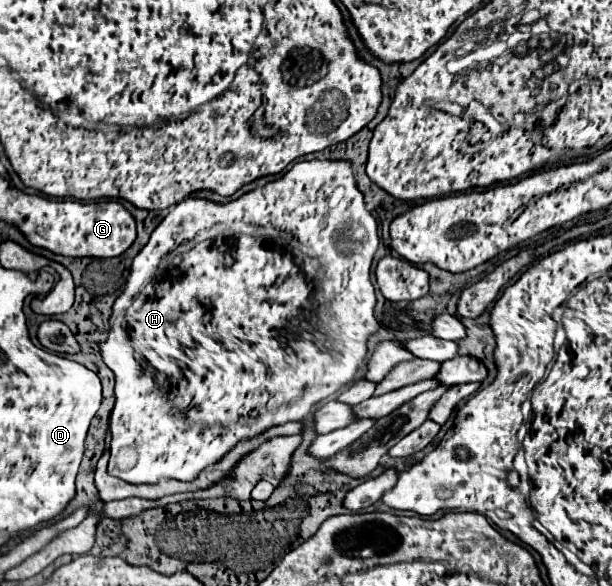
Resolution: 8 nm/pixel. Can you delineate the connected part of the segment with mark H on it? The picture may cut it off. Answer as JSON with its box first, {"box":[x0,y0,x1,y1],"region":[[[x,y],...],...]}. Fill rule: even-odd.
{"box":[99,158,381,484],"region":[[[313,158],[313,160],[305,160],[305,162],[295,162],[293,168],[287,170],[281,178],[271,180],[271,182],[267,182],[265,186],[257,186],[255,190],[245,192],[245,194],[241,194],[237,200],[231,200],[231,202],[225,202],[225,204],[213,202],[213,200],[207,200],[207,198],[193,198],[193,196],[181,200],[181,202],[161,220],[161,224],[153,230],[149,242],[133,259],[129,278],[127,278],[127,284],[125,284],[125,290],[123,290],[123,294],[121,294],[121,296],[115,300],[115,304],[113,304],[113,312],[111,312],[111,318],[109,318],[107,340],[99,342],[99,350],[101,350],[103,362],[105,362],[105,364],[113,370],[113,374],[115,374],[115,398],[117,398],[117,400],[115,400],[115,408],[113,408],[113,412],[111,412],[111,434],[113,434],[113,440],[111,440],[111,450],[109,450],[109,452],[111,452],[111,456],[109,456],[109,472],[111,472],[113,476],[117,476],[117,478],[129,482],[129,484],[155,484],[155,482],[159,482],[159,480],[163,480],[163,478],[175,478],[175,480],[185,480],[185,482],[195,480],[195,478],[201,474],[201,470],[205,470],[207,466],[217,464],[217,462],[219,462],[235,444],[239,444],[241,440],[249,440],[249,438],[253,438],[253,436],[257,436],[257,434],[269,430],[271,426],[279,426],[279,424],[285,424],[285,422],[291,422],[291,420],[303,420],[305,416],[309,416],[309,412],[313,410],[315,404],[319,404],[321,400],[325,400],[325,398],[337,394],[341,388],[349,386],[349,384],[353,382],[353,378],[357,376],[357,372],[361,370],[361,366],[363,366],[363,360],[365,360],[365,356],[367,356],[367,340],[369,340],[369,336],[375,334],[375,332],[381,328],[379,320],[375,318],[377,296],[375,296],[375,286],[373,286],[373,282],[371,282],[371,262],[373,262],[373,256],[375,256],[375,252],[377,252],[377,248],[379,248],[379,242],[381,242],[381,238],[379,238],[379,222],[371,216],[371,212],[369,212],[367,206],[365,206],[365,196],[363,196],[363,192],[361,192],[359,186],[357,186],[355,172],[353,172],[353,164],[351,164],[351,162],[343,162],[343,160],[317,160],[317,158]],[[239,222],[247,222],[247,224],[253,224],[253,226],[273,226],[273,228],[277,228],[277,230],[281,230],[281,232],[287,232],[287,234],[291,234],[291,236],[283,234],[283,238],[281,238],[279,242],[273,240],[273,238],[271,238],[271,240],[269,240],[269,238],[259,238],[259,236],[251,234],[249,230],[247,230],[247,232],[237,230]],[[309,346],[315,348],[315,358],[309,356],[309,350],[307,350]],[[121,452],[133,454],[135,462],[129,466],[129,454],[127,454],[127,456],[121,456]]]}

